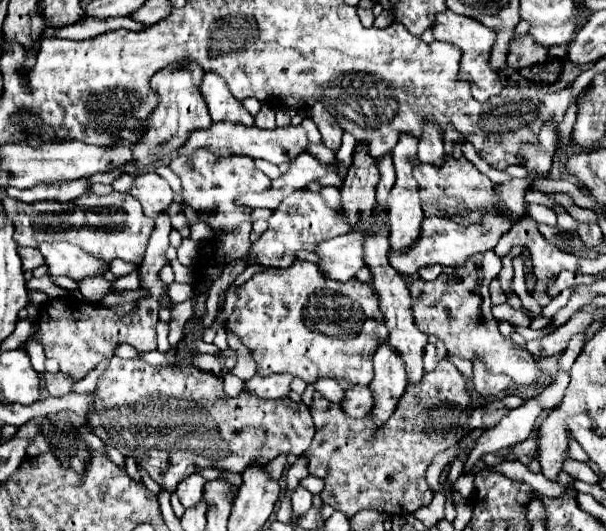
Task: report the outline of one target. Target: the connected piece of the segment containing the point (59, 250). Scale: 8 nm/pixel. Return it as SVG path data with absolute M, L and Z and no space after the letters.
M61 241L59 243L41 243L37 251L41 251L41 255L45 257L45 263L51 275L83 279L83 277L95 277L103 269L107 269L107 265L101 259L87 255L83 249L71 243L61 243Z

